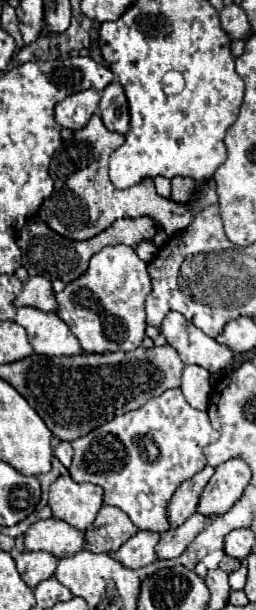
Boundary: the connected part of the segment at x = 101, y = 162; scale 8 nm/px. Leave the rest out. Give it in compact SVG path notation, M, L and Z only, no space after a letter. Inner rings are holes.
M93 115L89 123L83 127L83 131L75 131L73 139L59 151L59 159L51 161L49 175L55 181L55 191L47 201L43 201L39 209L39 217L59 235L73 239L73 241L85 241L107 229L111 223L123 217L137 219L141 215L153 217L161 225L161 229L167 231L167 235L181 233L191 219L201 211L201 201L195 201L191 205L175 203L173 199L165 199L155 193L153 181L149 181L149 187L129 187L129 189L115 189L111 185L107 165L109 155L123 145L125 135L109 131L99 115Z

